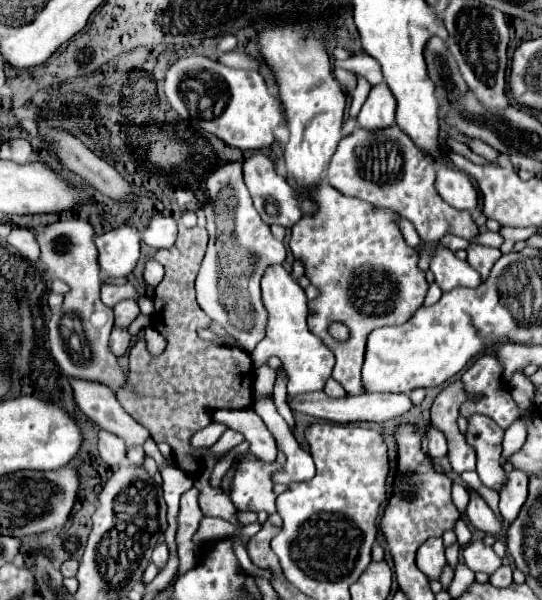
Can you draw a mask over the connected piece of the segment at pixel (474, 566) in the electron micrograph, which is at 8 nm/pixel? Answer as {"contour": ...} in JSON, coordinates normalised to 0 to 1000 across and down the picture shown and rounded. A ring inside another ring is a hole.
{"contour":[[[889,898],[863,905],[852,915],[852,925],[856,925],[856,938],[871,952],[893,952],[893,955],[908,958],[926,942],[926,932],[911,922],[911,915],[904,908],[889,905]]]}

